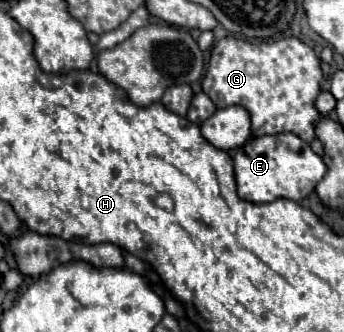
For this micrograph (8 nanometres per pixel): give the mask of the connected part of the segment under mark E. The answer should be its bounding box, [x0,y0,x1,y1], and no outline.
[232,133,328,203]

